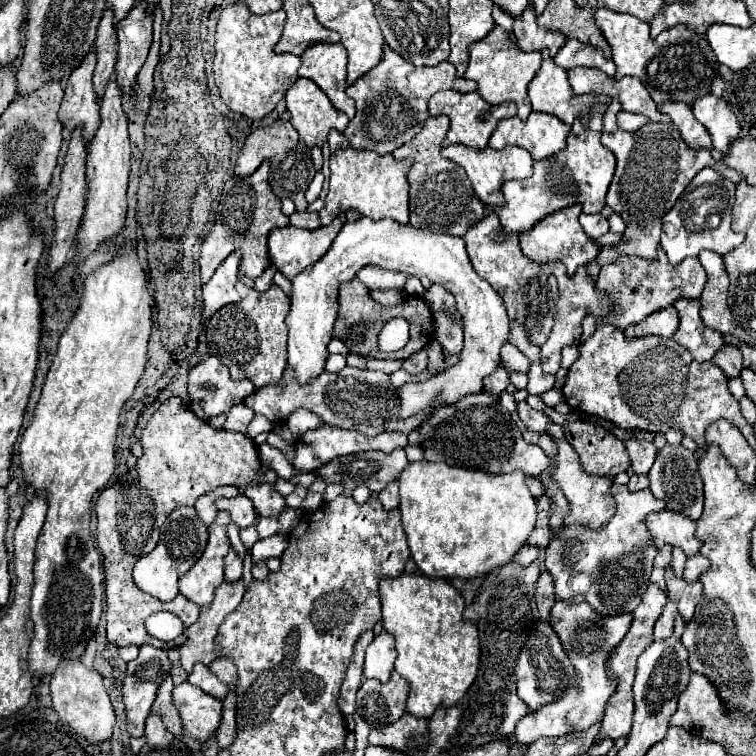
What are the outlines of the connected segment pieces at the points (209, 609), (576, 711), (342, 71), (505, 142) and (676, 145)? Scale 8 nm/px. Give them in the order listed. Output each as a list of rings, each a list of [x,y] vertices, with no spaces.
[[[242,580],[234,584],[222,582],[216,588],[214,600],[208,606],[200,608],[200,618],[190,628],[186,628],[188,640],[178,648],[186,672],[190,672],[196,662],[210,664],[218,658],[218,646],[216,646],[218,628],[224,622],[224,618],[232,610],[236,610],[244,592],[246,590],[242,586]]]
[[[564,602],[554,604],[550,612],[550,624],[556,630],[556,634],[562,638],[562,644],[566,646],[570,660],[574,660],[574,666],[578,670],[578,680],[560,698],[538,712],[528,712],[522,720],[518,720],[516,740],[532,744],[540,736],[564,736],[570,732],[586,730],[588,726],[602,720],[608,698],[614,694],[614,680],[608,678],[604,662],[610,650],[614,650],[614,646],[624,638],[626,630],[630,628],[630,622],[632,614],[600,618],[600,614],[594,614],[594,610],[590,610],[590,606],[586,604],[576,604],[576,606],[566,606]]]
[[[314,44],[302,56],[298,74],[312,80],[330,98],[332,106],[354,118],[354,100],[346,96],[346,48],[342,44]]]
[[[532,112],[526,122],[522,122],[518,116],[502,120],[492,132],[488,146],[494,150],[520,146],[526,148],[534,160],[542,160],[558,154],[562,146],[566,146],[568,132],[570,126],[558,122],[558,118],[544,112]]]
[[[612,100],[604,114],[604,130],[602,130],[602,144],[614,152],[616,156],[616,174],[610,184],[606,206],[610,206],[616,214],[620,214],[626,222],[626,230],[622,234],[622,240],[614,246],[602,246],[598,252],[598,266],[616,262],[624,256],[640,256],[646,260],[656,258],[656,250],[660,246],[660,234],[662,234],[662,218],[666,212],[672,210],[678,196],[684,192],[688,182],[704,168],[714,166],[722,172],[724,178],[730,178],[734,184],[742,178],[740,174],[734,174],[724,162],[714,162],[710,150],[690,150],[680,134],[678,128],[668,124],[654,124],[648,122],[636,132],[624,132],[616,126],[616,114],[620,110],[620,102]]]

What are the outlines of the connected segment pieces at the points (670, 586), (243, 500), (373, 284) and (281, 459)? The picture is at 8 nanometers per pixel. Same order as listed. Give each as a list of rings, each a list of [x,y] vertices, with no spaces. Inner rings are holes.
[[[666,568],[666,592],[678,604],[678,612],[682,614],[684,622],[688,622],[702,596],[702,584],[678,578],[672,568]]]
[[[240,494],[236,498],[218,498],[216,508],[218,510],[228,510],[230,516],[232,516],[232,522],[238,528],[248,528],[256,520],[256,510],[252,506],[252,500],[246,498],[244,494]]]
[[[364,266],[358,272],[358,280],[368,290],[384,290],[384,288],[404,288],[408,274],[396,274],[392,270],[382,270],[378,266]]]
[[[266,442],[260,446],[260,460],[262,460],[262,464],[268,464],[284,480],[290,480],[294,474],[294,468],[290,466],[290,462],[286,462],[284,452],[268,446]]]

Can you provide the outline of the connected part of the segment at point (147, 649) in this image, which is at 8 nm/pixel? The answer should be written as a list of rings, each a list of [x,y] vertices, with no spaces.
[[[144,644],[140,648],[140,654],[136,660],[128,662],[128,672],[126,672],[126,680],[122,686],[122,696],[124,696],[124,704],[126,704],[126,716],[128,716],[128,734],[138,738],[144,736],[144,720],[148,718],[152,704],[156,700],[156,692],[160,688],[160,684],[166,680],[166,676],[170,676],[170,660],[166,650],[154,648],[150,644]]]

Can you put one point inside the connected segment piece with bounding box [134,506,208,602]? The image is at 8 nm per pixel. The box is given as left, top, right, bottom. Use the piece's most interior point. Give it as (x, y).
(182, 540)

